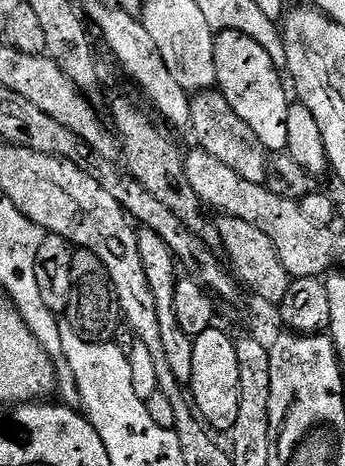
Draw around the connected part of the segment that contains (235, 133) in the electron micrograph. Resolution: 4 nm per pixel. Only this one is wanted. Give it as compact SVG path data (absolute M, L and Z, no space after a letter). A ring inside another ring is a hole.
M210 88L194 93L191 98L191 120L189 126L197 137L196 145L205 150L215 160L223 160L227 168L239 172L245 180L264 183L267 178L267 151L259 136L235 116L235 108L216 89ZM266 157L266 158L265 158Z

